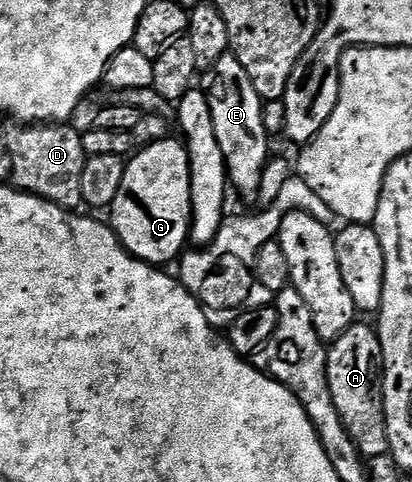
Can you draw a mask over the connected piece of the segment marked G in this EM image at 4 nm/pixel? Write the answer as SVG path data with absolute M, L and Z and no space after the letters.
M169 136L158 140L149 146L141 146L127 159L124 175L122 176L122 188L118 188L118 196L114 196L114 204L110 207L110 225L112 230L118 236L118 240L126 247L136 258L143 262L149 262L154 267L160 268L165 264L163 262L175 263L177 259L185 253L186 247L190 242L190 231L192 229L192 189L190 188L190 160L188 159L188 148L179 137Z

